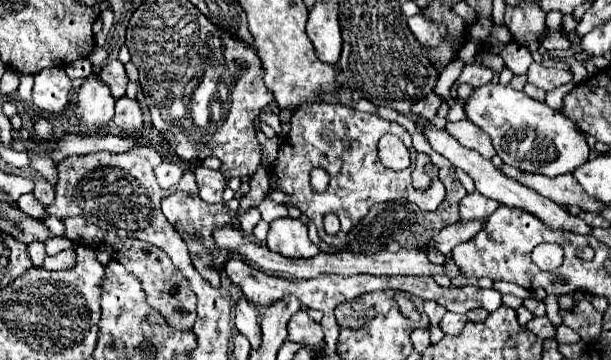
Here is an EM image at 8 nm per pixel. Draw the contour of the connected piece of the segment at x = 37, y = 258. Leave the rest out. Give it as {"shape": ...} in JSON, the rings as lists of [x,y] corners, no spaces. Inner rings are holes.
{"shape":[[[32,242],[32,244],[28,244],[28,254],[30,254],[34,266],[42,266],[42,262],[44,262],[44,258],[46,258],[44,242]]]}

